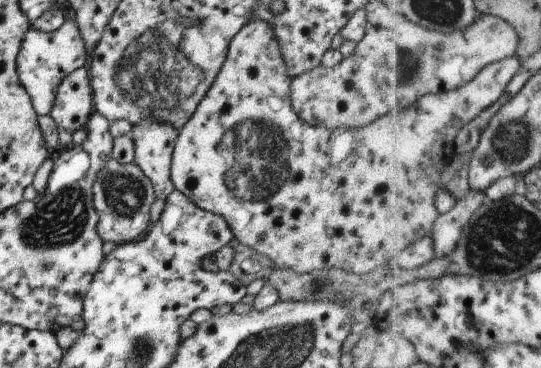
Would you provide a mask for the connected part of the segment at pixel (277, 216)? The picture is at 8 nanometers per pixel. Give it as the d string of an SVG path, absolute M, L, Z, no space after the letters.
M248 20L239 27L238 32L230 39L224 62L216 73L212 84L190 118L179 128L171 152L169 177L174 189L186 196L192 204L202 210L222 216L232 231L235 242L248 245L260 256L265 254L273 262L272 269L292 269L297 273L307 273L329 269L332 266L346 270L346 272L354 272L354 274L370 272L372 268L386 264L387 260L394 255L400 258L402 251L416 241L432 236L434 220L440 215L434 204L437 203L436 192L440 190L440 184L438 184L440 174L443 174L438 168L436 168L436 174L432 170L434 168L432 156L434 156L436 146L438 144L450 144L448 153L454 156L455 144L460 130L479 117L481 112L492 107L493 104L501 102L501 96L505 94L513 78L521 71L521 66L522 60L517 55L492 63L472 82L451 91L423 96L418 99L418 104L412 104L406 112L400 112L400 114L398 112L386 113L364 128L312 128L308 123L300 120L300 117L296 116L292 110L289 95L291 78L285 73L285 64L280 56L278 45L271 34L271 28L268 23Z

